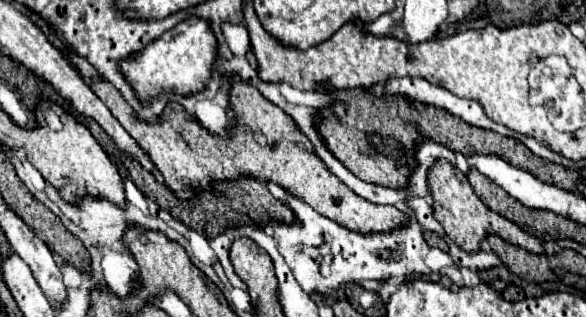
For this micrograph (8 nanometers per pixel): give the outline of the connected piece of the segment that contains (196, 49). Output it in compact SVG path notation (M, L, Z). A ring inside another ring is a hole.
M186 18L178 26L166 30L160 38L118 62L122 76L132 86L134 94L144 106L150 106L152 98L160 92L174 92L182 96L192 96L202 92L210 80L212 64L218 58L218 40L204 18Z

